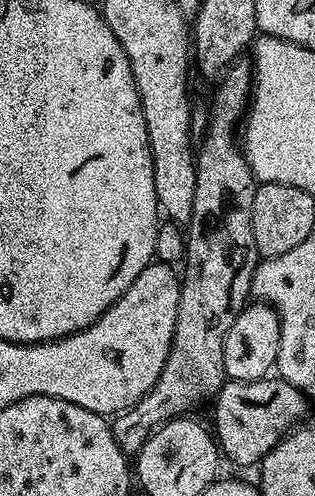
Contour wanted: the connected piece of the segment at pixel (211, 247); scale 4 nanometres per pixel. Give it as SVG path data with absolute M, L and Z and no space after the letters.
M241 58L225 68L219 77L220 85L212 96L212 121L204 141L199 141L196 152L196 185L194 186L194 210L186 225L186 263L182 268L181 298L177 308L177 322L173 330L172 348L162 366L160 380L133 408L119 413L111 421L112 433L125 454L140 451L148 437L168 420L187 417L199 404L213 399L225 384L224 339L238 314L249 303L252 291L252 275L258 263L258 253L252 229L254 194L258 187L256 175L250 170L238 139L238 129L245 119L252 99L254 68Z

